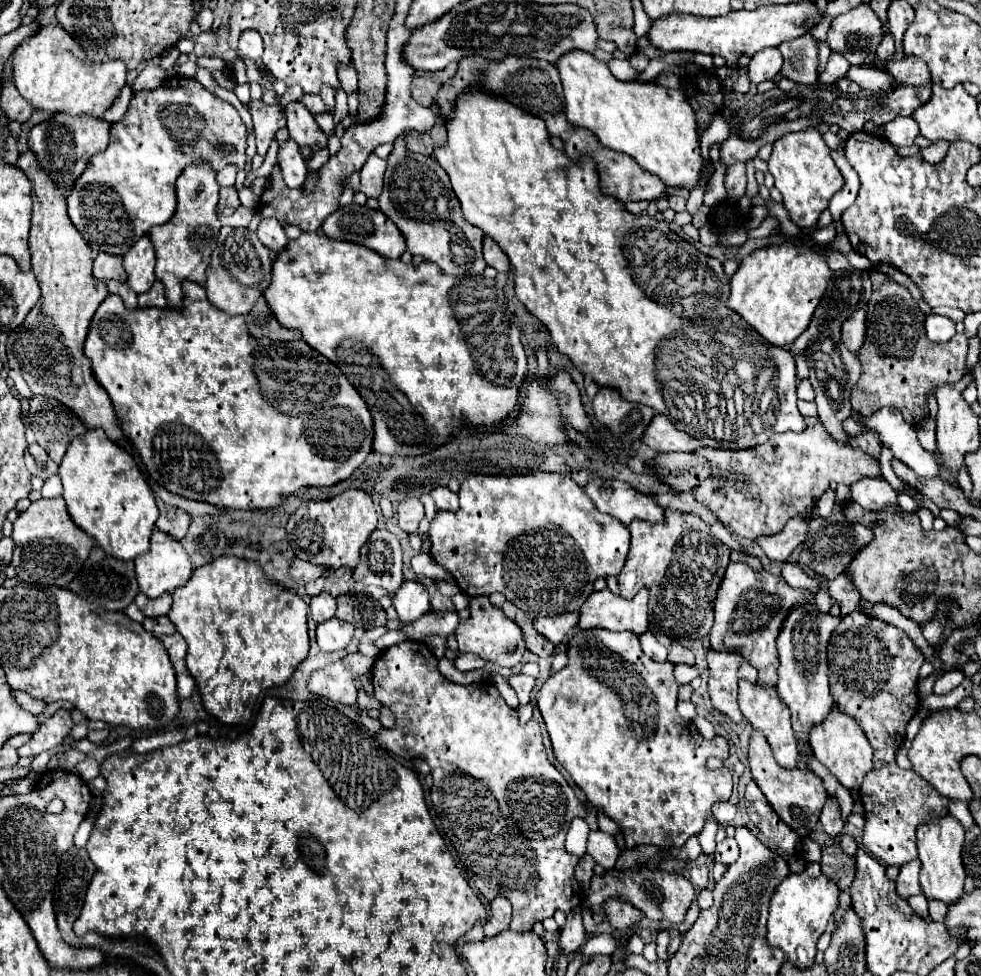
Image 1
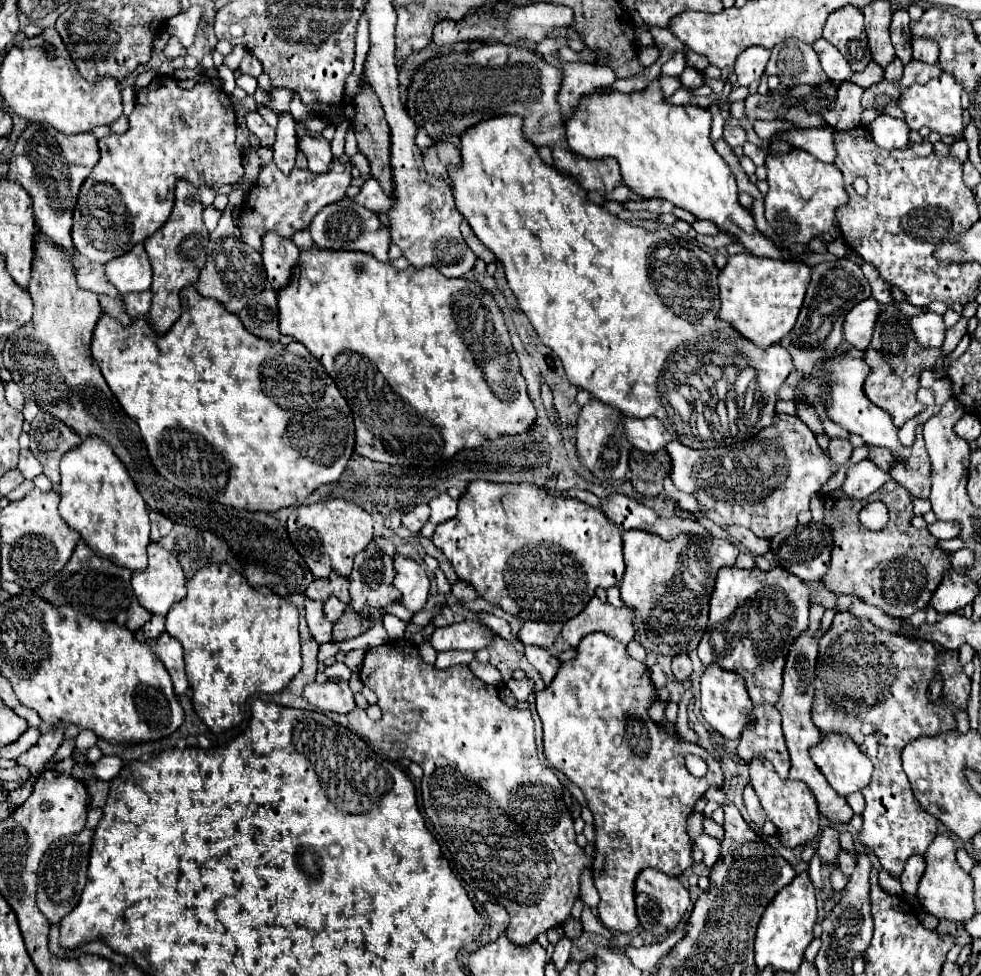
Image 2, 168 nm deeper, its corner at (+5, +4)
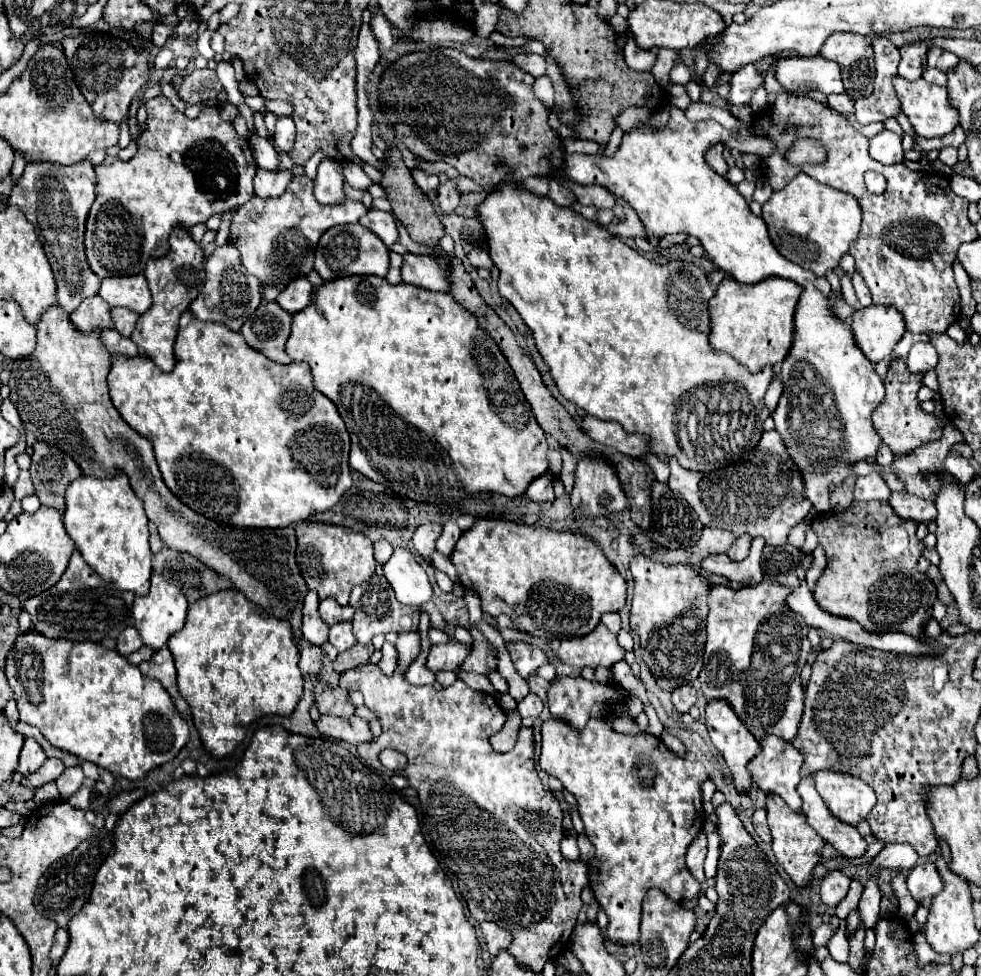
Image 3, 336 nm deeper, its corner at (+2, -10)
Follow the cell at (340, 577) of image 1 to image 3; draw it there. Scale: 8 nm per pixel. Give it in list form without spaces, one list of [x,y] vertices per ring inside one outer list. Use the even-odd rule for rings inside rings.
[[[322,599],[320,601],[320,607],[318,607],[318,611],[320,611],[320,617],[328,623],[328,625],[332,625],[332,623],[336,623],[336,621],[350,621],[352,619],[352,615],[354,615],[354,609],[350,607],[350,605],[340,605],[336,599]]]

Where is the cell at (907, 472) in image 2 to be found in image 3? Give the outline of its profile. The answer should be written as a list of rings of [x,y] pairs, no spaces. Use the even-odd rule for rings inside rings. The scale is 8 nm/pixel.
[[[894,491],[888,499],[888,503],[894,507],[894,511],[904,517],[904,519],[914,519],[914,521],[934,521],[934,503],[922,497],[916,497],[912,493],[904,491]]]

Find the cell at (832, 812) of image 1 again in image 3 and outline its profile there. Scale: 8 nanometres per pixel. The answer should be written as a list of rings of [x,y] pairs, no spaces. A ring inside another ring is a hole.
[[[836,869],[836,871],[828,871],[820,883],[820,897],[822,903],[828,907],[836,907],[848,893],[848,885],[850,879],[844,871]]]

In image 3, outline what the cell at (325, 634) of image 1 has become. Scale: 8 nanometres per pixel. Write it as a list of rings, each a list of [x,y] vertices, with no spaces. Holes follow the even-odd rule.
[[[308,591],[308,595],[304,597],[304,609],[302,609],[302,633],[304,639],[312,645],[322,645],[328,641],[328,625],[322,621],[322,617],[318,615],[318,595],[316,591]]]

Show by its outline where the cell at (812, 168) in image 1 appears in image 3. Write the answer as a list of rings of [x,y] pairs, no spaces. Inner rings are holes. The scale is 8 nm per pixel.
[[[798,173],[762,205],[762,219],[768,225],[774,247],[792,263],[812,269],[818,277],[824,277],[828,269],[838,267],[840,257],[860,233],[860,217],[858,201],[852,195],[828,187],[806,173]]]

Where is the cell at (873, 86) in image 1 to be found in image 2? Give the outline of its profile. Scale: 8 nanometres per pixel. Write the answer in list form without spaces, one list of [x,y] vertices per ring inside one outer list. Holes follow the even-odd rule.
[[[825,39],[815,41],[813,49],[817,51],[819,61],[821,61],[821,67],[823,67],[825,75],[827,75],[831,81],[845,81],[845,79],[849,79],[849,77],[853,75],[851,67],[845,63],[843,55],[841,55],[831,43],[827,43]]]

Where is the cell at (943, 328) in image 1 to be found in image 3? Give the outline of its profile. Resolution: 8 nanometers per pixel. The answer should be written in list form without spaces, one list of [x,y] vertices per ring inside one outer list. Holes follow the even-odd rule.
[[[914,343],[906,359],[908,371],[912,373],[934,369],[936,363],[938,363],[938,351],[934,349],[932,343]]]

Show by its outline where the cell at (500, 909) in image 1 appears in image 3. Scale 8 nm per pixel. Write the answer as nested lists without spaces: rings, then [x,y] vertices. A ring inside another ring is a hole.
[[[492,921],[480,923],[480,931],[484,935],[484,941],[486,941],[488,951],[490,951],[492,957],[496,957],[502,949],[508,949],[508,945],[512,943],[512,935],[506,929],[492,923]]]

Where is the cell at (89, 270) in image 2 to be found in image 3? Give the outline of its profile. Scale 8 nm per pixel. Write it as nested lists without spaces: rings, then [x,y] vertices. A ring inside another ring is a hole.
[[[92,295],[84,299],[78,309],[70,315],[70,321],[80,329],[80,331],[92,331],[92,329],[104,329],[112,327],[112,315],[110,315],[110,305],[100,297]]]

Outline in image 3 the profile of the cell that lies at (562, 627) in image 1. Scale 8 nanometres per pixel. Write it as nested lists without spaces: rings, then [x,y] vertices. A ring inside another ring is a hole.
[[[516,641],[516,643],[506,643],[506,645],[508,645],[508,651],[512,655],[512,661],[514,661],[516,671],[524,679],[528,679],[540,665],[548,663],[548,655],[542,649],[532,647],[530,643]]]

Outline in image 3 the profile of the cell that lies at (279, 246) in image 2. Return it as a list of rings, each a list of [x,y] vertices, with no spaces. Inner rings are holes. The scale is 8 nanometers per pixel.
[[[300,275],[298,279],[292,279],[284,289],[282,293],[276,297],[276,303],[280,307],[284,307],[284,311],[290,311],[292,315],[302,311],[302,307],[306,307],[312,299],[312,283],[308,281],[306,275]]]

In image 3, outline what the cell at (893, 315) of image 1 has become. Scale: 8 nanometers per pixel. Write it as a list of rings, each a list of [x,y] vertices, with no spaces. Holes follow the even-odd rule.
[[[892,359],[890,367],[888,367],[888,373],[884,377],[886,397],[874,409],[872,421],[874,421],[874,427],[876,427],[878,435],[884,439],[884,443],[896,455],[912,451],[914,447],[918,447],[918,443],[924,443],[924,441],[930,441],[930,439],[938,439],[942,435],[942,427],[936,421],[936,417],[932,413],[926,413],[920,407],[920,401],[916,397],[918,389],[922,387],[922,379],[924,379],[924,373],[910,373],[904,359]]]

